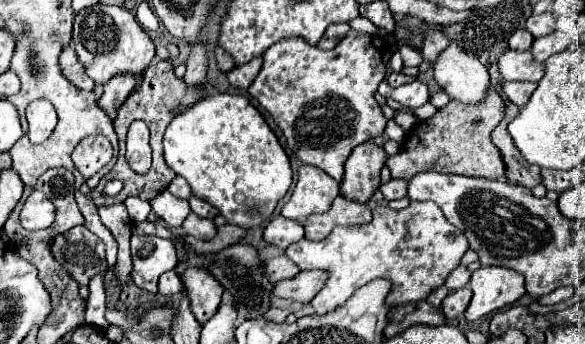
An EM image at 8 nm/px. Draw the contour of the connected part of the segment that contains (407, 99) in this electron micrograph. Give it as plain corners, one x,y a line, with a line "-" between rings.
384,79
384,82
378,86
378,92
382,96
392,96
396,102
400,102
402,106
408,106
408,108
422,106
430,98
428,86
424,82
420,82
420,80
414,80
412,84
404,84
400,88
390,88
390,84

